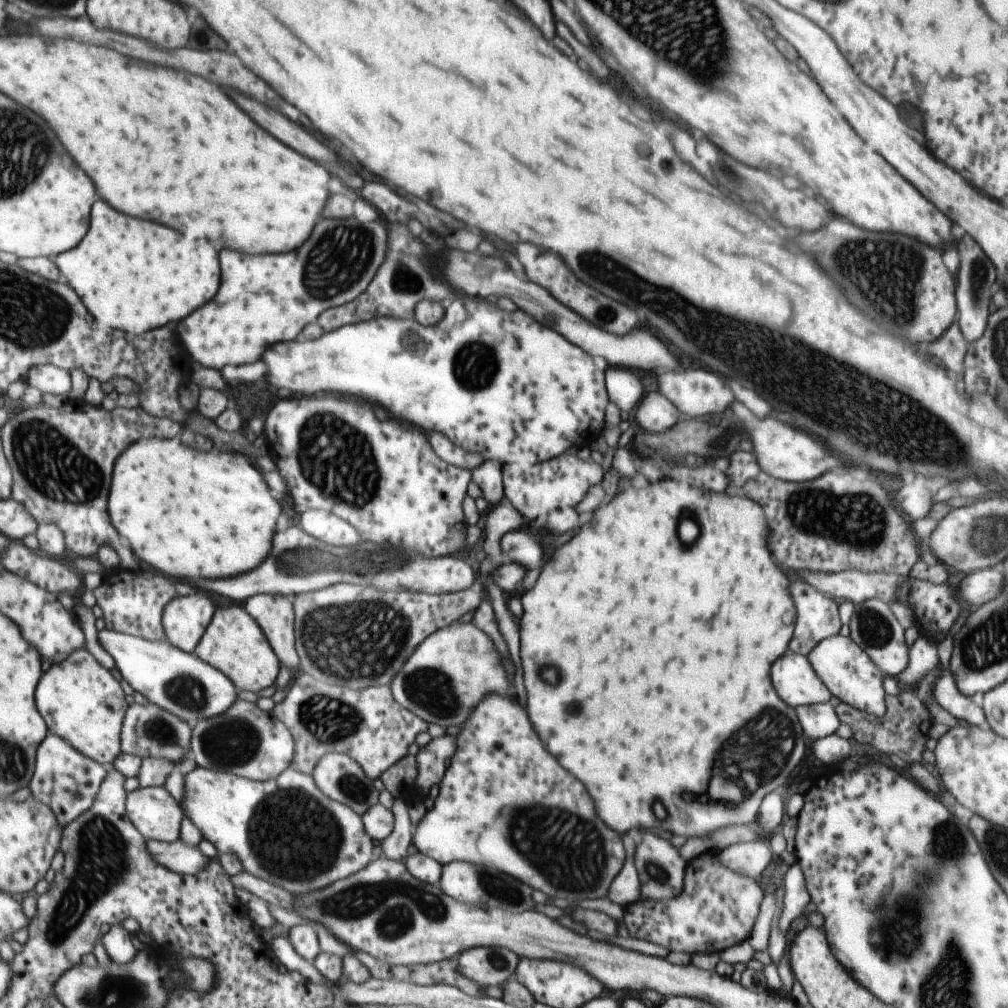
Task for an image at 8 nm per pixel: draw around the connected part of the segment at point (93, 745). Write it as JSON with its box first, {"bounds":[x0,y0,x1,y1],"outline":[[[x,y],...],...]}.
{"bounds":[35,646,130,767],"outline":[[[86,646],[43,674],[35,698],[50,733],[67,739],[77,750],[106,767],[114,764],[122,753],[122,730],[130,705],[119,680],[99,664]]]}

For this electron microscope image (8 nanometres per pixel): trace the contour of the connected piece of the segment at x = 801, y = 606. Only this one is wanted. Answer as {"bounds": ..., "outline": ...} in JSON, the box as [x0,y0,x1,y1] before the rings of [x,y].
{"bounds":[789,577,839,657],"outline":[[[790,577],[789,590],[794,599],[798,621],[791,637],[791,652],[806,657],[819,641],[835,636],[839,630],[837,604],[809,583]]]}

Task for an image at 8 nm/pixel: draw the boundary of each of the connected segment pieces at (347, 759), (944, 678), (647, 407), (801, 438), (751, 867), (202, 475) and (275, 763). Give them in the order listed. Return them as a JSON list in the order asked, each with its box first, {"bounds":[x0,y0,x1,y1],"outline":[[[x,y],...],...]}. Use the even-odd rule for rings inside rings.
[{"bounds":[312,754,378,817],"outline":[[[327,754],[312,775],[329,798],[350,806],[360,817],[377,803],[378,792],[373,788],[373,781],[349,755]]]},{"bounds":[932,671,985,727],"outline":[[[949,671],[938,674],[932,682],[932,691],[935,702],[956,720],[964,720],[967,724],[976,727],[985,722],[979,699],[963,696],[957,690]]]},{"bounds":[635,390,677,435],"outline":[[[651,390],[651,394],[647,394],[647,402],[643,402],[643,406],[639,404],[635,410],[635,420],[638,426],[651,430],[649,433],[661,435],[677,422],[677,408],[665,396]]]},{"bounds":[731,402,839,482],"outline":[[[738,402],[731,404],[731,412],[735,418],[739,418],[741,426],[745,428],[747,436],[753,446],[753,454],[759,462],[759,466],[763,466],[762,470],[770,475],[773,479],[782,479],[791,482],[809,482],[819,478],[821,474],[825,474],[827,470],[839,466],[839,460],[835,462],[835,458],[825,452],[825,448],[815,442],[813,438],[809,438],[807,434],[799,432],[799,428],[791,428],[787,423],[781,420],[773,420],[773,418],[759,418],[753,416],[753,412],[745,410]]]},{"bounds":[719,838,773,878],"outline":[[[761,838],[747,842],[735,843],[721,850],[719,864],[735,874],[760,878],[771,864],[773,856],[769,852],[769,845],[761,842]]]},{"bounds":[108,436,283,584],"outline":[[[177,436],[175,440],[165,440],[165,438],[139,440],[139,442],[129,446],[121,454],[115,463],[108,510],[110,511],[111,522],[114,523],[119,534],[127,538],[130,547],[140,560],[147,562],[147,564],[150,564],[164,575],[193,580],[196,584],[197,582],[203,582],[203,578],[227,578],[227,576],[235,576],[235,574],[249,572],[249,570],[257,568],[269,556],[269,552],[271,552],[273,536],[277,532],[275,524],[277,524],[277,518],[283,512],[281,504],[271,496],[269,486],[263,480],[263,474],[249,460],[245,460],[243,454],[233,454],[233,452],[223,452],[223,450],[215,450],[215,452],[207,454],[207,452],[201,452],[201,450],[185,446],[181,442],[180,436]]]},{"bounds":[190,700,296,781],"outline":[[[238,700],[221,716],[195,721],[190,749],[198,766],[257,781],[277,780],[287,768],[291,767],[296,751],[291,729],[279,720],[273,711],[263,711],[256,703],[245,700]]]}]

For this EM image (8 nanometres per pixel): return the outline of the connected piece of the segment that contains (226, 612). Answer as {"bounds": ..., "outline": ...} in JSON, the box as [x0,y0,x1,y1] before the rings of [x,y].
{"bounds":[194,604,282,692],"outline":[[[237,604],[227,608],[218,607],[214,620],[194,652],[203,662],[229,676],[239,691],[261,692],[273,686],[281,672],[282,662],[263,632],[263,627],[247,612],[246,607]]]}

